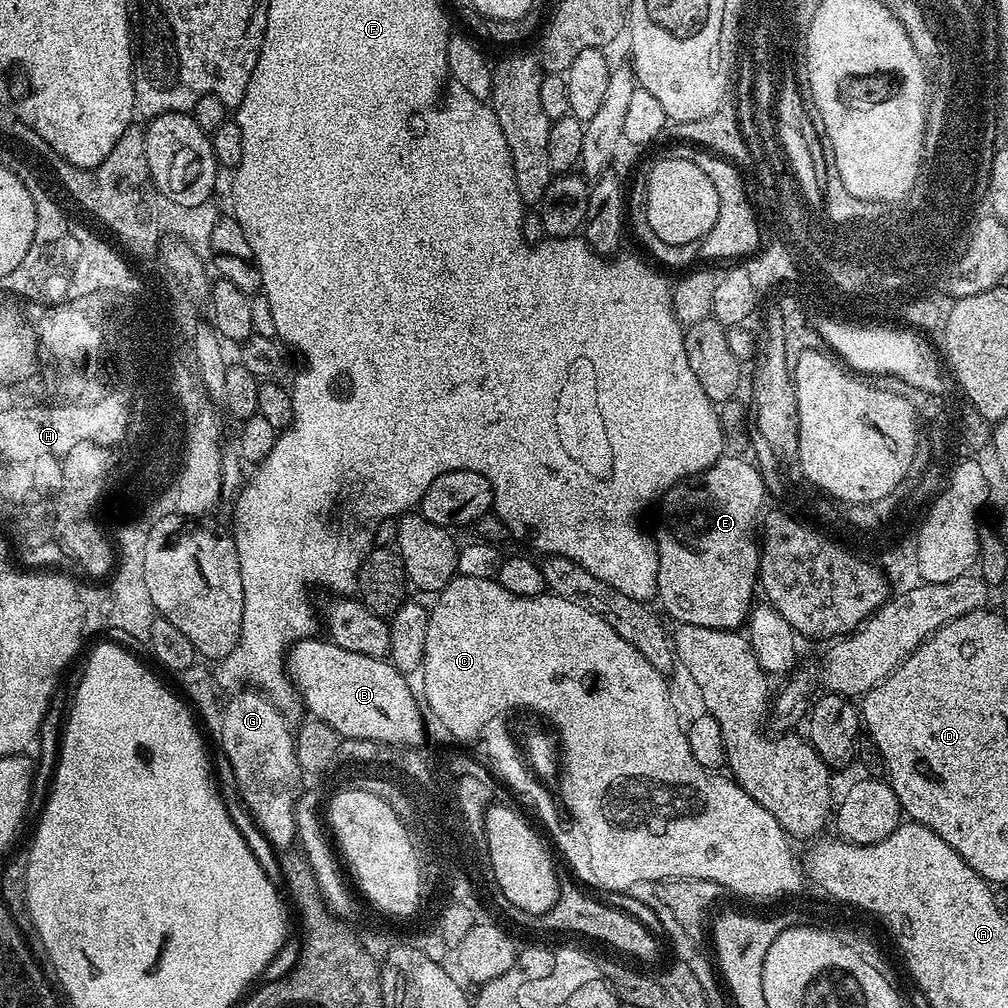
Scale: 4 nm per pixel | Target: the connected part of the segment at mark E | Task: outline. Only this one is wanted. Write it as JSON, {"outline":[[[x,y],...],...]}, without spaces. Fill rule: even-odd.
{"outline":[[[740,454],[721,455],[700,475],[689,476],[668,489],[659,501],[664,525],[654,535],[658,554],[656,596],[680,624],[736,630],[747,621],[754,605],[752,595],[758,592],[760,575],[758,521],[762,516],[760,507],[764,504],[764,480],[759,470],[744,459],[748,458]]]}

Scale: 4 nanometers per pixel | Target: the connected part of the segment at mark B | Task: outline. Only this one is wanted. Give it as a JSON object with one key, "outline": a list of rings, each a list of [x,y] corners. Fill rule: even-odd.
{"outline":[[[309,638],[292,645],[286,657],[286,671],[292,677],[297,697],[312,711],[309,713],[330,725],[341,738],[348,739],[349,736],[356,740],[352,742],[393,746],[423,745],[425,713],[421,701],[418,696],[416,701],[408,685],[409,677],[399,672],[387,659],[342,650],[342,646],[333,644],[327,638]],[[312,656],[316,658],[312,672],[304,672],[304,664]]]}

